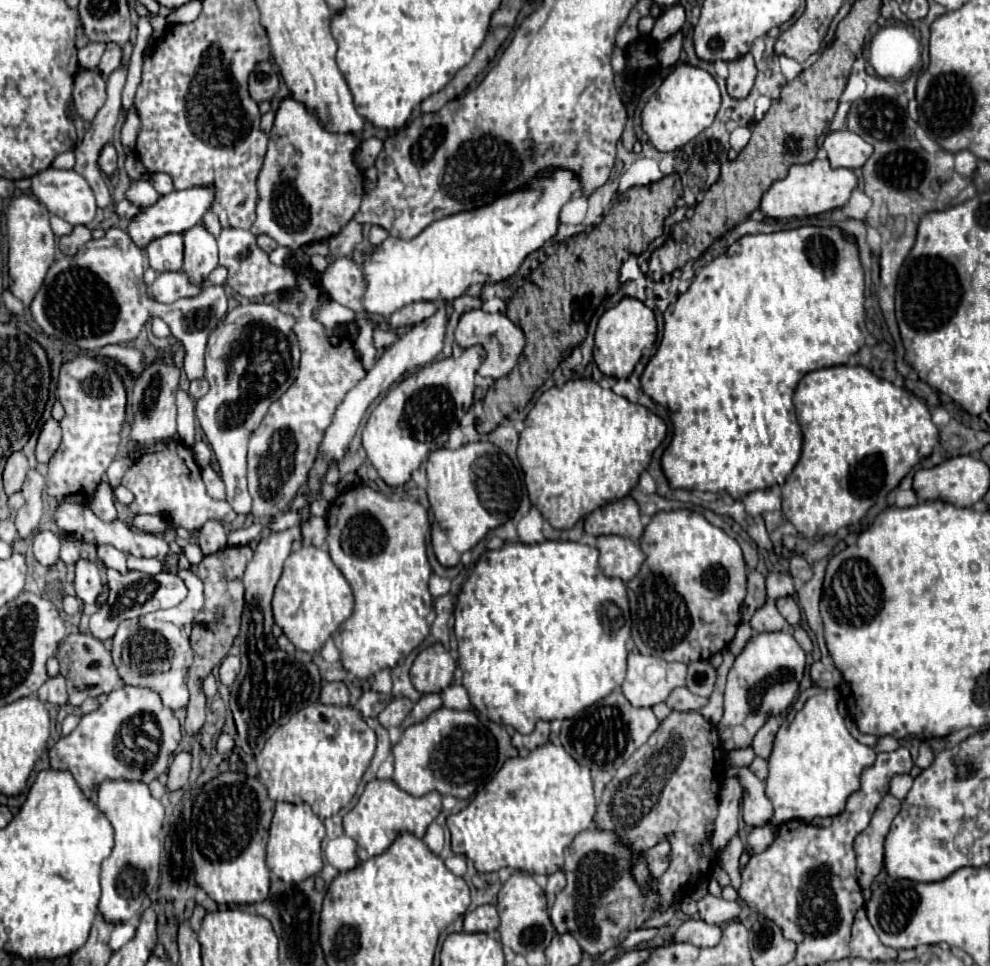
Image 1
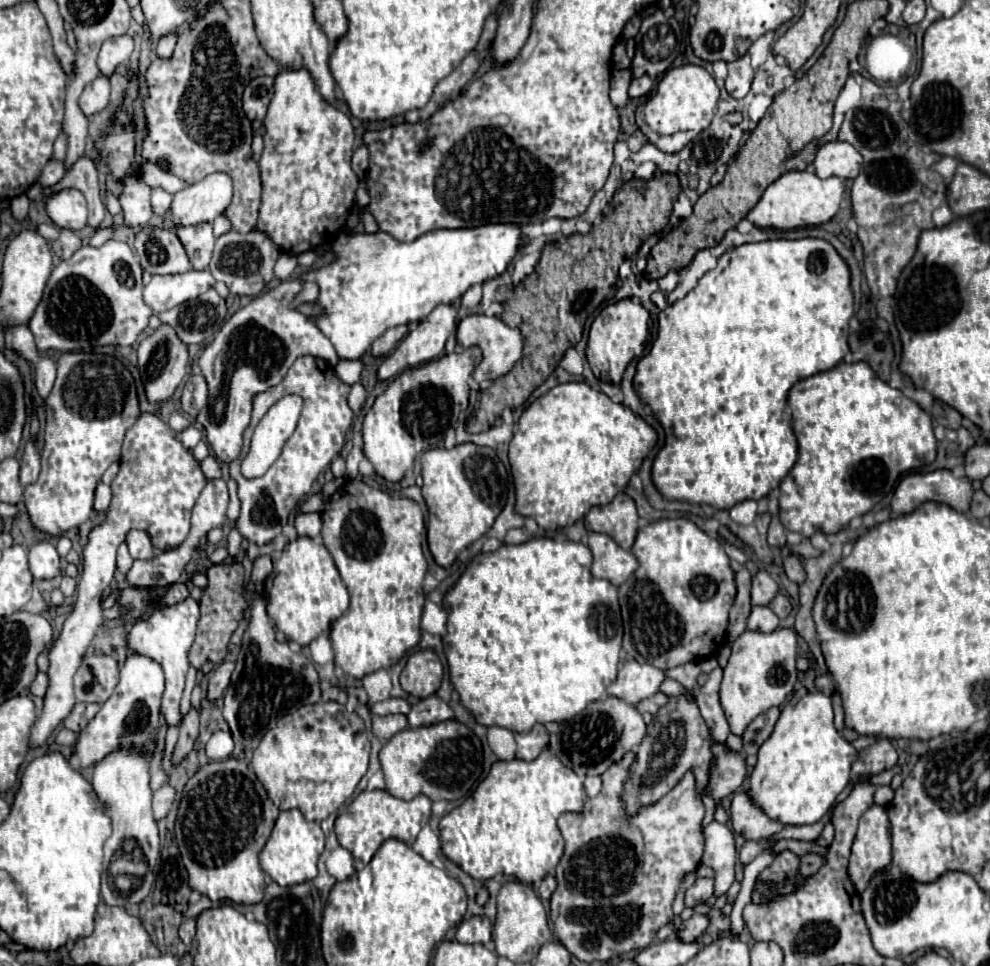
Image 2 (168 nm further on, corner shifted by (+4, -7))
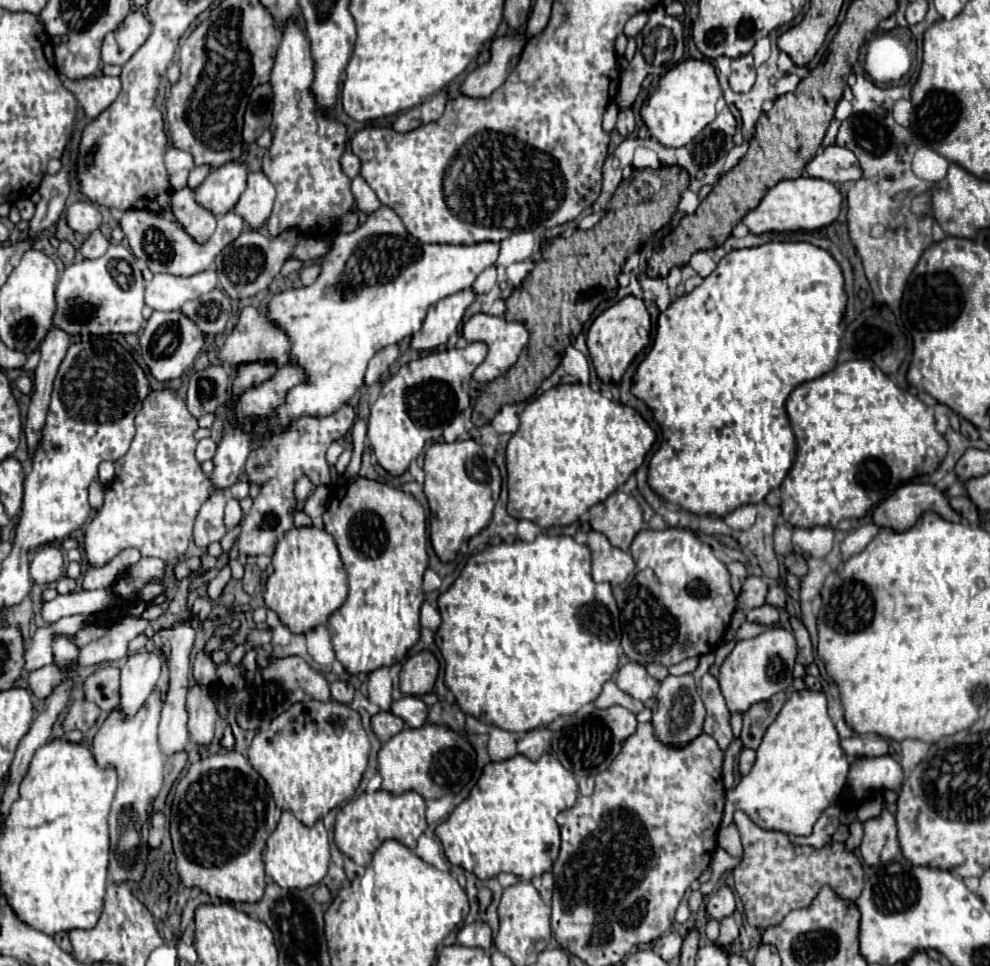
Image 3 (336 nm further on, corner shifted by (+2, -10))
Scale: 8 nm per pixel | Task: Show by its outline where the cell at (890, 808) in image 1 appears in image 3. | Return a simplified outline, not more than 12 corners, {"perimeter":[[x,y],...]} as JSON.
{"perimeter":[[883,811],[865,821],[859,847],[871,867],[899,853],[895,817]]}

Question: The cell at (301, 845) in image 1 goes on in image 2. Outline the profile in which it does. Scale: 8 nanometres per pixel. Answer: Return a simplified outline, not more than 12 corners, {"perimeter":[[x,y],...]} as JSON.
{"perimeter":[[299,810],[279,814],[261,868],[279,884],[317,876],[325,836]]}

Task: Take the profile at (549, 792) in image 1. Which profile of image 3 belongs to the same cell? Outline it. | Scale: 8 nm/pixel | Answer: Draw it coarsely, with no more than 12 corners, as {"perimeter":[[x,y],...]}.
{"perimeter":[[553,755],[483,769],[437,825],[477,879],[551,869],[575,805]]}

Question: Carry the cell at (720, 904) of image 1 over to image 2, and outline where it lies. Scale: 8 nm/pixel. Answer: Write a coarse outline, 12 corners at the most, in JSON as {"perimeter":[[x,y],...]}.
{"perimeter":[[693,914],[677,926],[681,940],[697,940],[707,928],[705,914]]}

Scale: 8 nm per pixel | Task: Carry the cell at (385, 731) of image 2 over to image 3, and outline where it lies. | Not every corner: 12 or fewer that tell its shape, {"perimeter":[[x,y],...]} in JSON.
{"perimeter":[[379,711],[371,719],[381,743],[405,729],[405,721]]}

